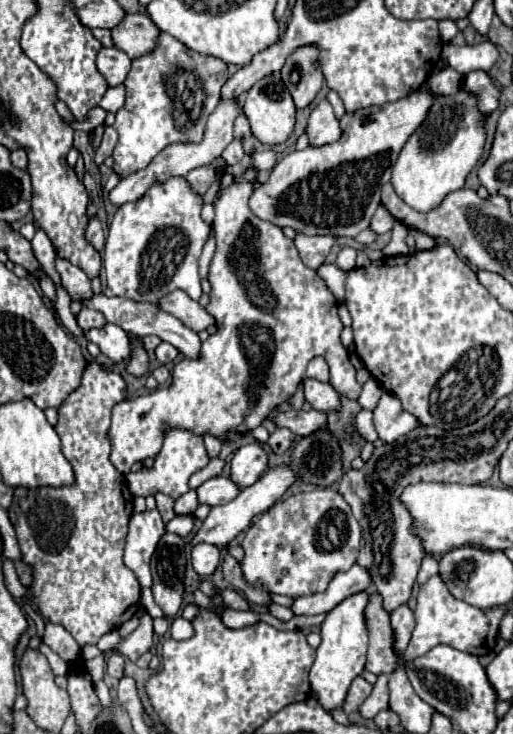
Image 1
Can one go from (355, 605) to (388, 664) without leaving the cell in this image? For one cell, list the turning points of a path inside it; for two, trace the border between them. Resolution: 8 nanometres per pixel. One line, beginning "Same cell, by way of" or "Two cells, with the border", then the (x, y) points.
Two cells, with the border (364, 669), (366, 663), (366, 656), (368, 653), (369, 640), (369, 630), (367, 627), (367, 618), (365, 617), (365, 609), (369, 604), (371, 591)

